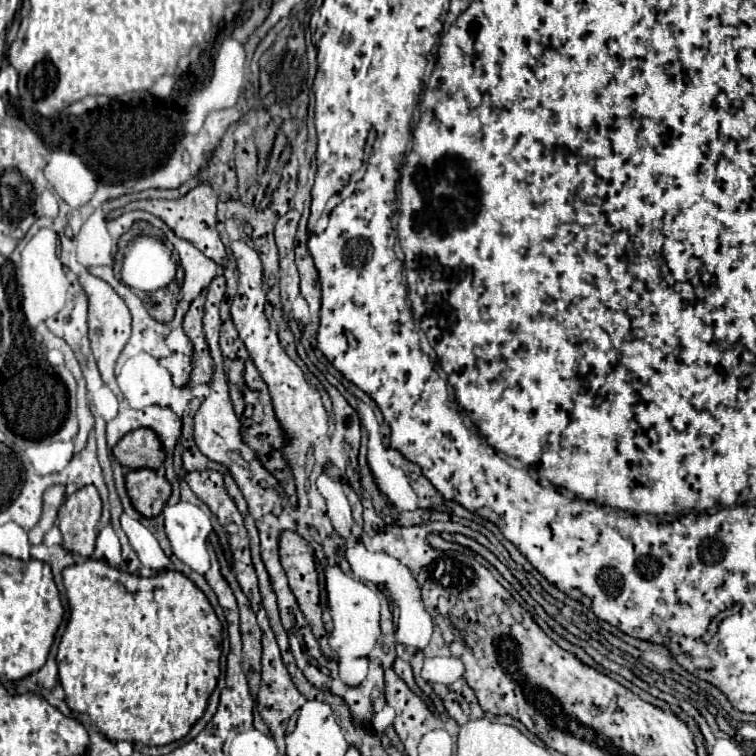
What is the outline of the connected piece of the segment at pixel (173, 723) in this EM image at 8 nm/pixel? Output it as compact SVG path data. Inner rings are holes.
M89 558L85 564L73 564L67 570L63 570L63 584L65 584L65 590L67 590L71 616L69 616L65 634L63 634L61 644L59 644L57 664L59 664L59 682L65 690L67 706L75 712L87 712L91 716L91 720L95 722L95 726L99 728L99 732L105 738L113 740L113 742L127 740L127 742L133 742L133 744L141 742L145 746L165 746L165 744L171 744L175 740L181 740L183 736L187 736L191 726L203 716L203 712L207 708L207 702L209 702L209 696L215 690L217 680L221 676L219 660L221 660L223 628L221 628L221 622L219 622L213 606L209 604L207 596L185 574L181 574L177 570L163 570L155 576L141 578L141 576L123 572L123 570L111 566L103 560L95 560L95 558Z

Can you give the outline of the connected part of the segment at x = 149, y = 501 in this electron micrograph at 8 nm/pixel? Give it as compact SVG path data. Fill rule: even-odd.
M151 468L131 470L125 476L125 484L135 510L141 512L145 518L159 516L171 496L169 480L165 476L159 476Z

